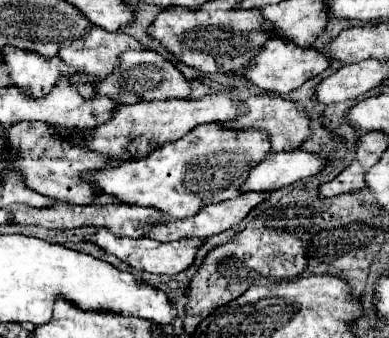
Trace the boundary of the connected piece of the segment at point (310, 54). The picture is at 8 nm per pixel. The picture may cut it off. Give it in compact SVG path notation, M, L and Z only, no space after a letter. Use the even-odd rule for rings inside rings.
M269 38L263 50L253 58L251 66L243 70L243 76L251 82L255 82L259 88L267 92L275 92L277 96L283 96L299 86L303 86L309 78L319 76L329 68L329 60L325 54L321 54L315 48L301 48L285 38Z

